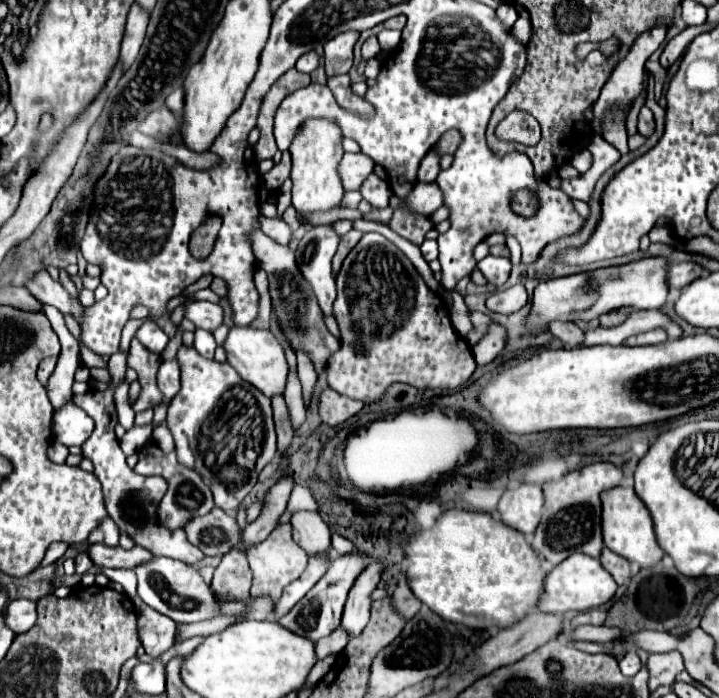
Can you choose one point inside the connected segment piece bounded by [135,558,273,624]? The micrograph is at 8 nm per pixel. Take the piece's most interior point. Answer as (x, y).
(173, 588)

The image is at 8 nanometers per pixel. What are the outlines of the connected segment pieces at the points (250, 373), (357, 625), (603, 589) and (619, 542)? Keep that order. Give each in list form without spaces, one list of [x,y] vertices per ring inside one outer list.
[[[233,326],[227,340],[225,340],[225,352],[227,352],[227,362],[237,370],[237,374],[249,382],[251,386],[255,386],[257,390],[261,390],[265,396],[273,398],[275,394],[283,394],[285,392],[285,384],[287,384],[287,374],[289,374],[289,366],[285,360],[285,352],[279,344],[279,340],[265,330],[255,330],[249,326]]]
[[[373,560],[371,564],[367,564],[367,568],[359,574],[357,582],[349,590],[341,626],[353,638],[359,636],[363,632],[363,626],[367,626],[367,622],[369,622],[369,612],[371,612],[371,602],[373,602],[371,594],[381,580],[381,572],[383,572],[383,566],[377,560]]]
[[[571,554],[559,566],[555,566],[545,580],[545,596],[539,604],[541,612],[549,614],[565,614],[565,612],[585,612],[609,602],[615,596],[617,584],[607,574],[607,570],[599,564],[597,558],[589,558],[585,554]]]
[[[615,486],[615,488],[603,490],[601,504],[603,504],[601,528],[603,528],[605,546],[617,554],[623,554],[623,558],[627,558],[629,562],[637,562],[641,568],[655,566],[661,560],[663,550],[655,540],[651,514],[647,506],[641,502],[641,498],[635,494],[635,490],[627,486]]]

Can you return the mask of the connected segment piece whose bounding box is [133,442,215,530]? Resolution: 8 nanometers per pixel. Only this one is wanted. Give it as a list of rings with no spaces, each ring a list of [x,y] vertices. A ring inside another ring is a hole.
[[[147,442],[143,446],[143,450],[139,452],[139,462],[137,466],[133,468],[137,474],[145,474],[145,476],[151,476],[151,474],[157,474],[157,476],[163,476],[167,482],[169,482],[169,490],[167,494],[163,496],[163,500],[159,502],[159,508],[157,508],[157,518],[159,518],[159,524],[169,528],[169,530],[177,530],[177,528],[185,528],[187,522],[191,522],[193,518],[197,516],[205,516],[213,510],[213,496],[211,496],[211,490],[203,484],[201,476],[179,464],[177,462],[177,456],[175,452],[171,454],[163,454],[163,450],[155,444],[155,442]]]

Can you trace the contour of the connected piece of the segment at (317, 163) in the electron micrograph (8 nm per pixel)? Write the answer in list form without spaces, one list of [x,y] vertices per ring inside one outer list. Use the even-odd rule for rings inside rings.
[[[307,118],[291,146],[291,158],[293,158],[293,168],[291,168],[291,180],[293,180],[293,206],[297,212],[315,212],[315,210],[331,210],[341,202],[343,196],[343,184],[341,176],[337,172],[337,166],[343,158],[343,136],[341,128],[329,120],[329,118]]]

